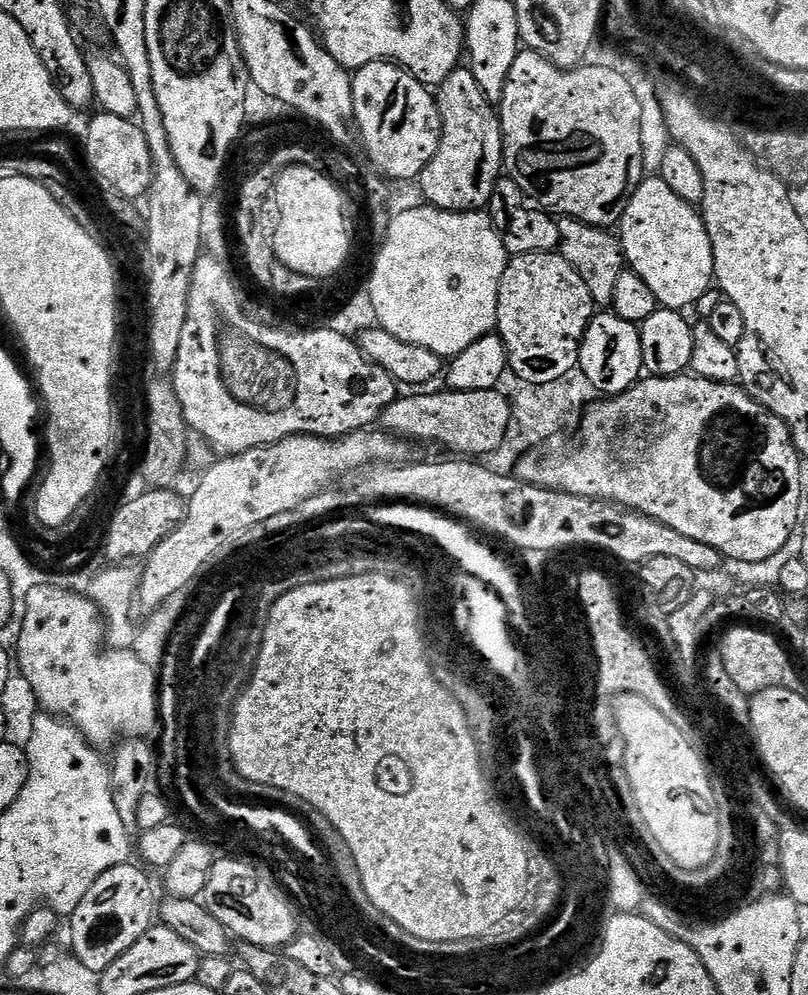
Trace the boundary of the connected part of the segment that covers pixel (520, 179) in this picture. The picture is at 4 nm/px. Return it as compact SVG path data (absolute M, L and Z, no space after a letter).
M522 50L518 54L518 58L514 58L510 78L506 78L506 90L502 94L502 102L498 105L498 115L500 117L500 129L504 135L504 172L507 179L512 180L518 186L522 186L525 194L532 197L545 212L553 217L586 222L595 228L607 228L609 230L615 229L619 225L634 190L638 190L640 183L646 179L641 131L642 107L638 104L634 90L630 88L625 78L622 78L619 74L614 74L612 70L588 64L578 68L559 68L550 63L542 54Z

